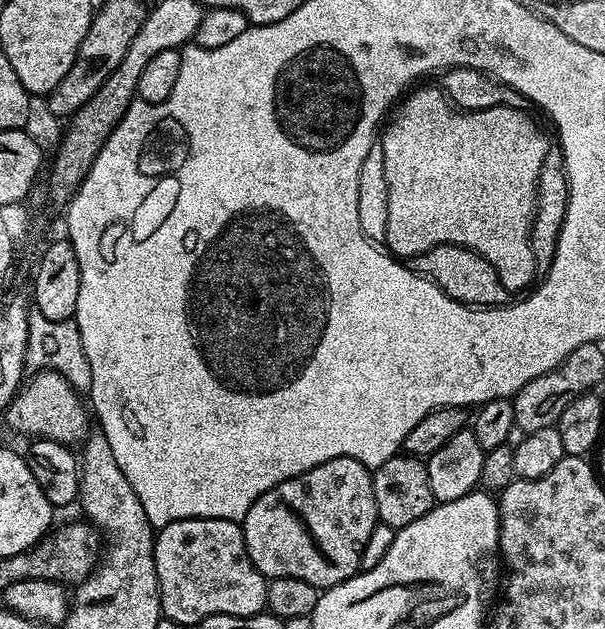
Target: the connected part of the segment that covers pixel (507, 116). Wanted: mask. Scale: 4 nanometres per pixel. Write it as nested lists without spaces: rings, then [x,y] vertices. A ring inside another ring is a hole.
[[[415,87],[401,101],[403,104],[402,109],[400,109],[401,104],[397,109],[398,117],[390,125],[388,125],[389,123],[385,125],[380,136],[380,143],[384,150],[384,178],[388,178],[388,222],[386,223],[385,247],[398,258],[424,256],[426,251],[441,244],[455,244],[458,247],[470,248],[491,263],[492,269],[496,270],[500,282],[504,284],[510,294],[525,293],[535,283],[536,277],[539,275],[536,258],[533,257],[530,245],[530,231],[534,222],[537,202],[537,182],[540,178],[541,167],[544,166],[545,155],[552,147],[551,141],[546,141],[545,134],[538,129],[538,124],[529,116],[529,111],[521,108],[509,108],[503,104],[491,108],[463,110],[451,104],[449,96],[442,91],[441,87],[417,88]]]

